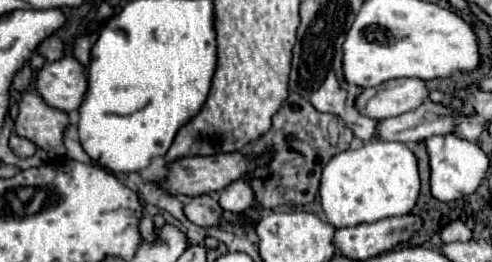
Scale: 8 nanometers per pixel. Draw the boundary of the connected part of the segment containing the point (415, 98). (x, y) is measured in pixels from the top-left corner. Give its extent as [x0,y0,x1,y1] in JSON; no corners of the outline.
[356,78,428,120]

